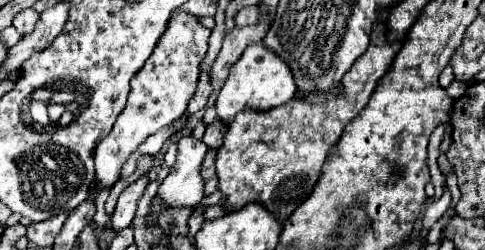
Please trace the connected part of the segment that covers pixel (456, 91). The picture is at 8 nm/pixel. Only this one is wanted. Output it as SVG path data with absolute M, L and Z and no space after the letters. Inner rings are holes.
M454 80L446 88L446 92L448 93L448 95L451 99L456 100L456 99L462 97L462 95L464 95L464 93L466 93L466 91L468 90L468 87L469 87L468 83Z

